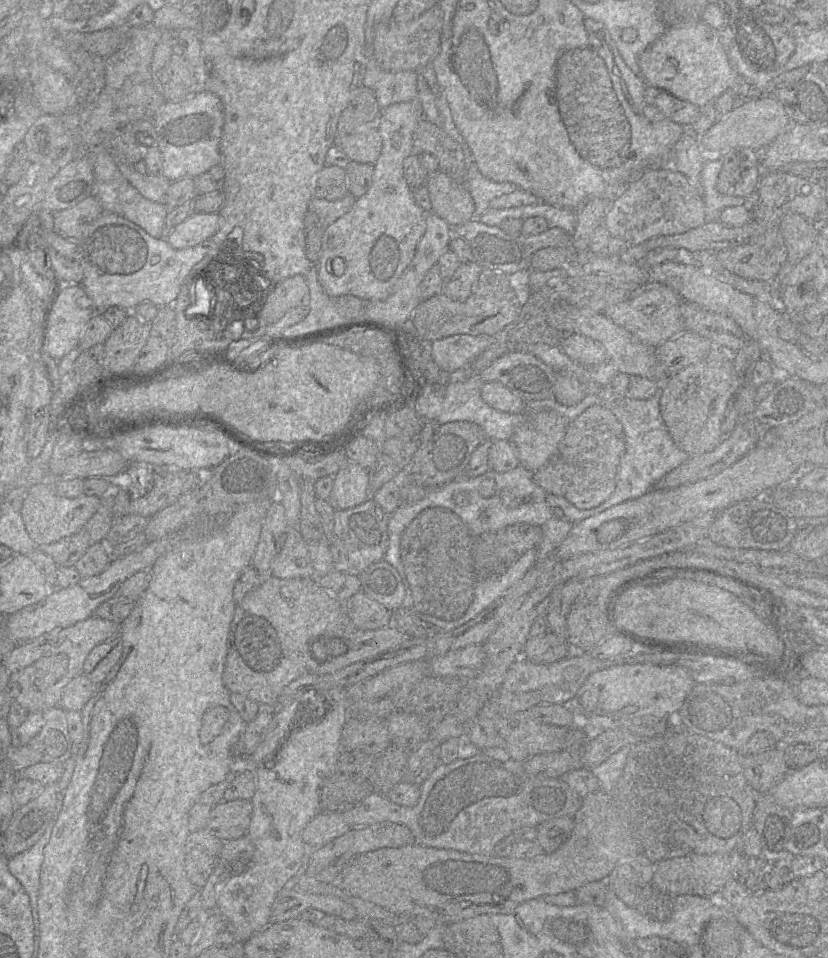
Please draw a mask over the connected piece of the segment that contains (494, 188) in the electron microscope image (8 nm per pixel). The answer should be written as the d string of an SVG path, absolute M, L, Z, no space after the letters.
M468 147L466 159L466 187L474 201L474 218L478 219L490 208L490 202L502 195L510 194L519 187L510 182L496 182L484 177L478 170L472 152Z

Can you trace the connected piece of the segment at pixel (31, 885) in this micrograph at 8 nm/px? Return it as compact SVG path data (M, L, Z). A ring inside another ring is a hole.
M55 819L49 823L41 838L32 847L8 859L9 871L29 895L34 930L40 928L37 910L40 870L44 858L44 848L51 837L54 822Z

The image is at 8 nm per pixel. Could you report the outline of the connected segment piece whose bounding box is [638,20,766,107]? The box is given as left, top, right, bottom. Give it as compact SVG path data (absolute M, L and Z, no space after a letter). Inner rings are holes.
M702 20L667 27L665 32L638 59L640 73L646 85L651 85L702 107L720 94L731 91L738 99L766 95L744 80L732 66L724 47L724 28L711 28Z

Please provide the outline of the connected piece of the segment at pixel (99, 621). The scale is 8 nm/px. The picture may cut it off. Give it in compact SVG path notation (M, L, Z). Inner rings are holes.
M92 615L66 628L54 629L31 641L18 644L2 659L2 664L9 673L15 673L48 656L65 654L68 658L66 674L45 691L46 708L59 706L64 687L75 677L83 673L84 662L91 650L98 644L119 635L120 625L114 621Z

